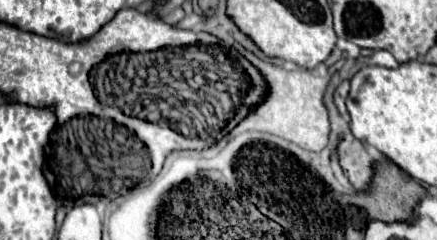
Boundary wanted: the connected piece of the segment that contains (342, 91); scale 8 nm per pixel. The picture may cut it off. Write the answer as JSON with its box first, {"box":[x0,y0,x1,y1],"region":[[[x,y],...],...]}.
{"box":[335,81,349,113],"region":[[[341,81],[341,85],[335,91],[335,103],[341,109],[341,113],[347,113],[345,111],[345,99],[347,99],[347,95],[349,95],[349,81]]]}

